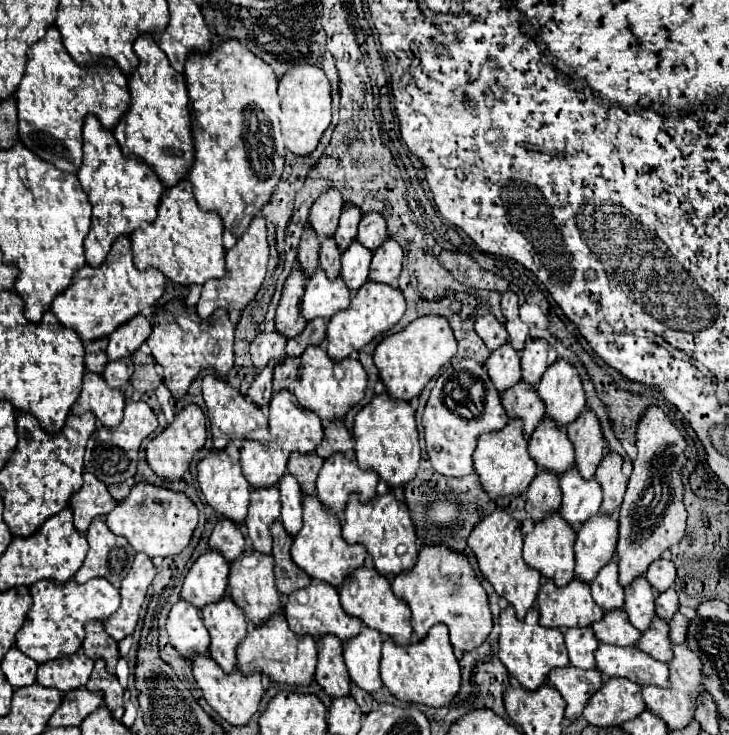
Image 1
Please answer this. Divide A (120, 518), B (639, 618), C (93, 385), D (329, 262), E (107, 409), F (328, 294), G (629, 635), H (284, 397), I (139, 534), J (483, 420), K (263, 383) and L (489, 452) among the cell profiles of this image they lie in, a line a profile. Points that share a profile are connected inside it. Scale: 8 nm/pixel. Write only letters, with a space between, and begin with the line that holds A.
A I
B
C E
D
F
G
H
J
K
L

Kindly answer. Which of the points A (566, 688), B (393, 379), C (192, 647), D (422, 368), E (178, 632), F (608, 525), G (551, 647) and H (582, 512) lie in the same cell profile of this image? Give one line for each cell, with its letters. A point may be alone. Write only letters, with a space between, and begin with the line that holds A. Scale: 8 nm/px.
A
B D
C E
F
G
H

